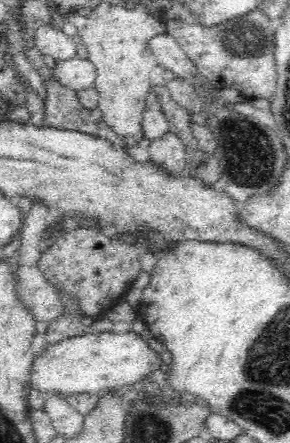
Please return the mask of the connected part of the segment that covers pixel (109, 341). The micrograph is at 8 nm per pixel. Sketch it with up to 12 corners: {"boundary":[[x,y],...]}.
{"boundary":[[138,333],[70,337],[33,361],[32,387],[118,392],[165,366]]}

